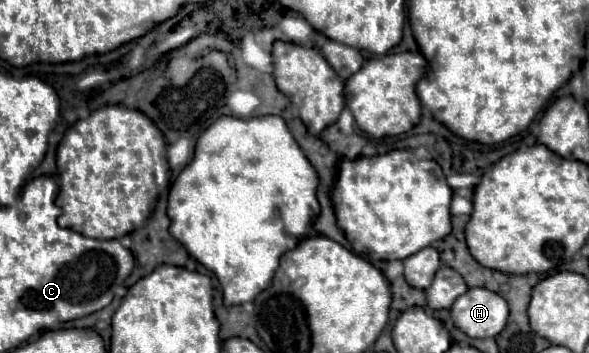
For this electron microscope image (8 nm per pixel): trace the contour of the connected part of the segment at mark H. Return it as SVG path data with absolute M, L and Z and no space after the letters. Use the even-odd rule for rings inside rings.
M469 289L451 307L451 319L469 337L495 337L507 323L507 301L489 289Z

